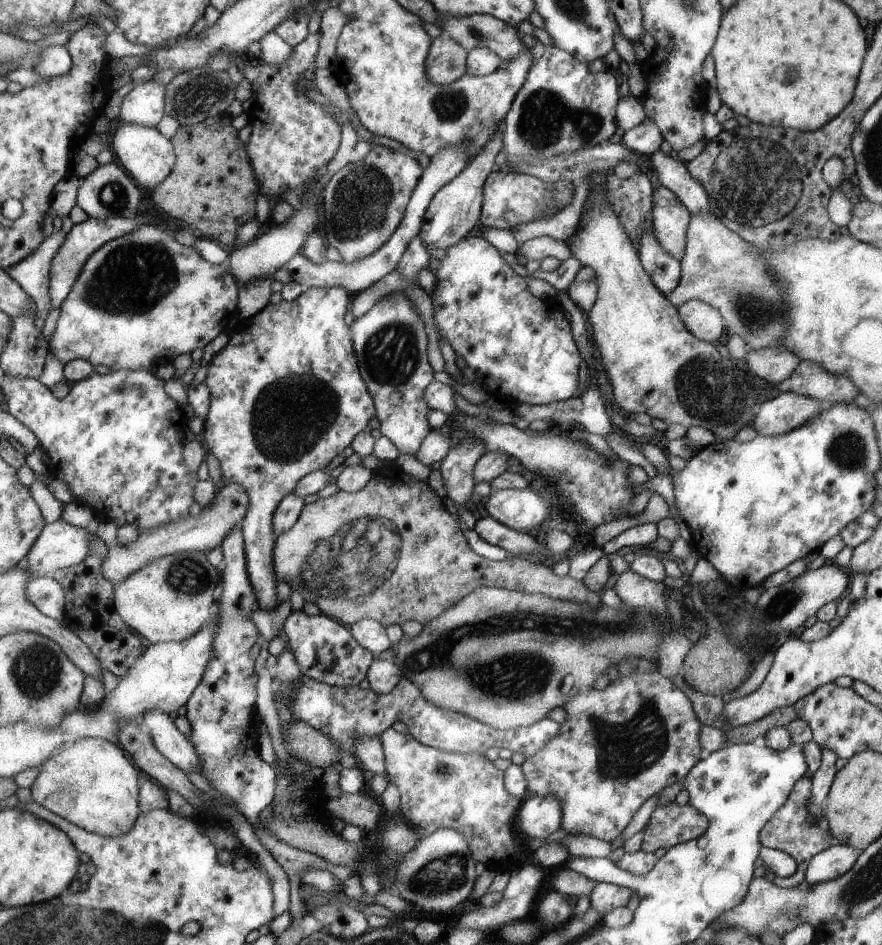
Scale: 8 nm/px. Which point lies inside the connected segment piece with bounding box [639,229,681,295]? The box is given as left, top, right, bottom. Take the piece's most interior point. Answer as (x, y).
(665, 271)

